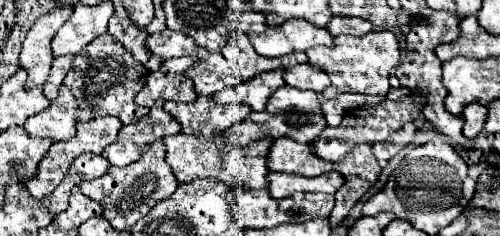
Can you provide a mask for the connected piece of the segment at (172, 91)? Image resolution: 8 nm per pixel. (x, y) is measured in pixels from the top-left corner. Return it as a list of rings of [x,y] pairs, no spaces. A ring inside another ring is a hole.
[[[177,57],[163,61],[159,71],[147,75],[145,87],[137,93],[135,103],[151,107],[157,99],[181,101],[181,103],[195,101],[197,93],[185,75],[185,69],[191,67],[193,63],[195,61],[191,57]]]

